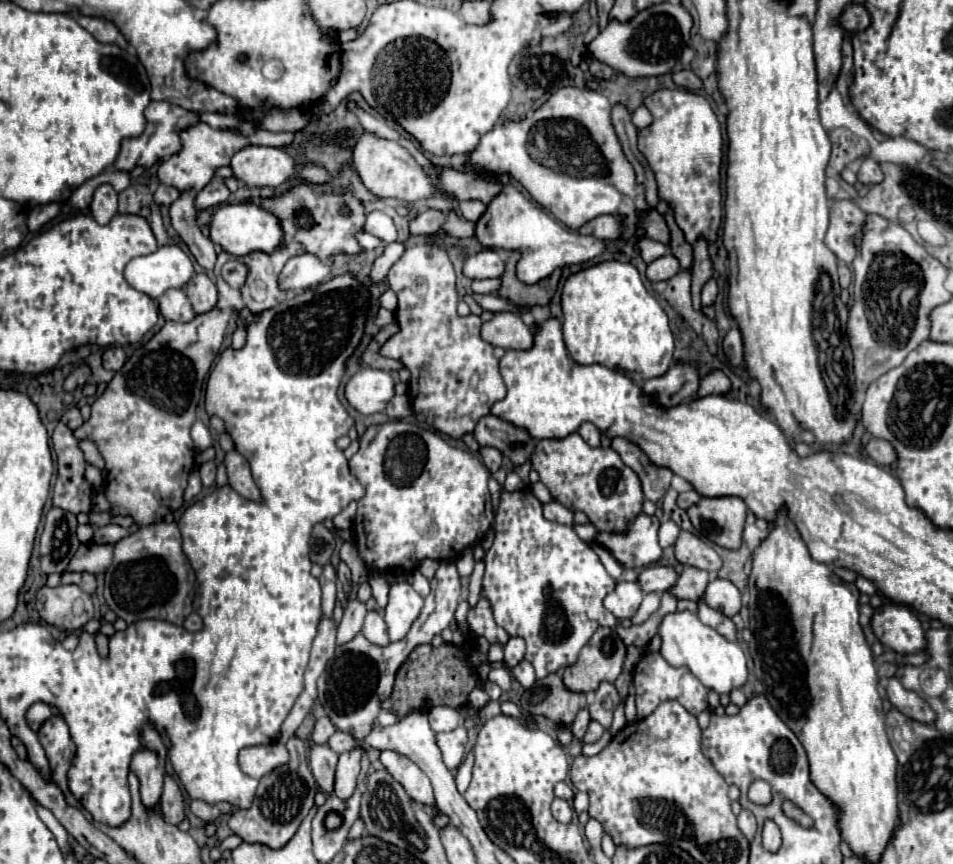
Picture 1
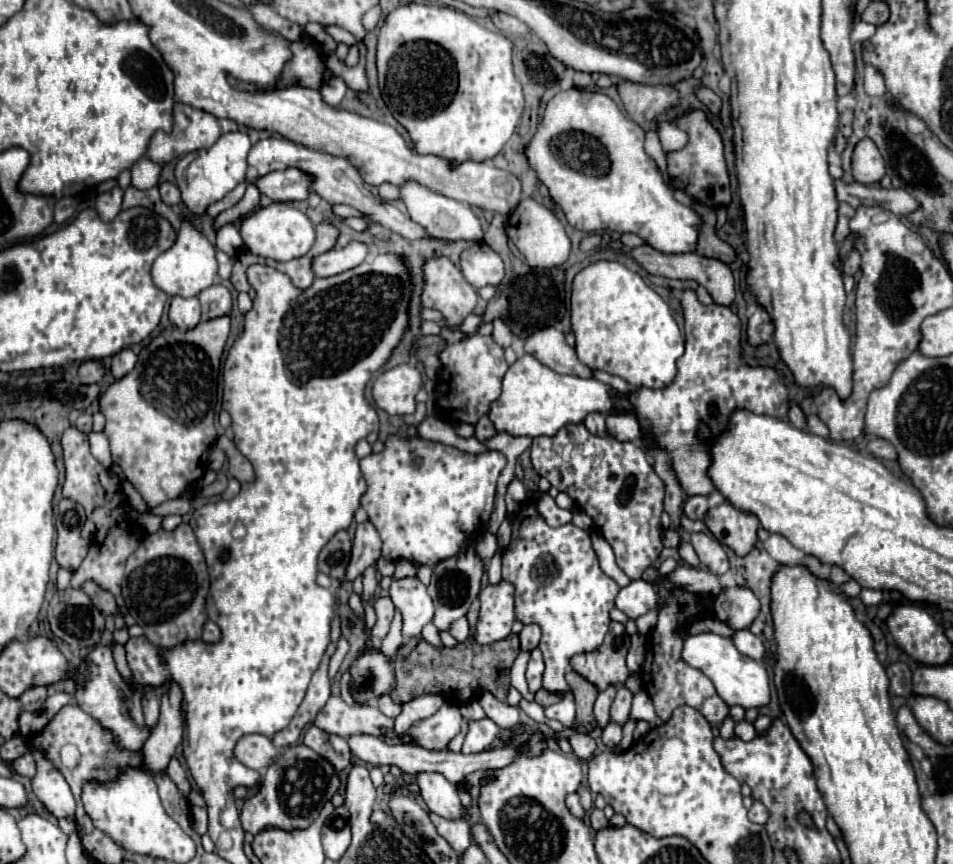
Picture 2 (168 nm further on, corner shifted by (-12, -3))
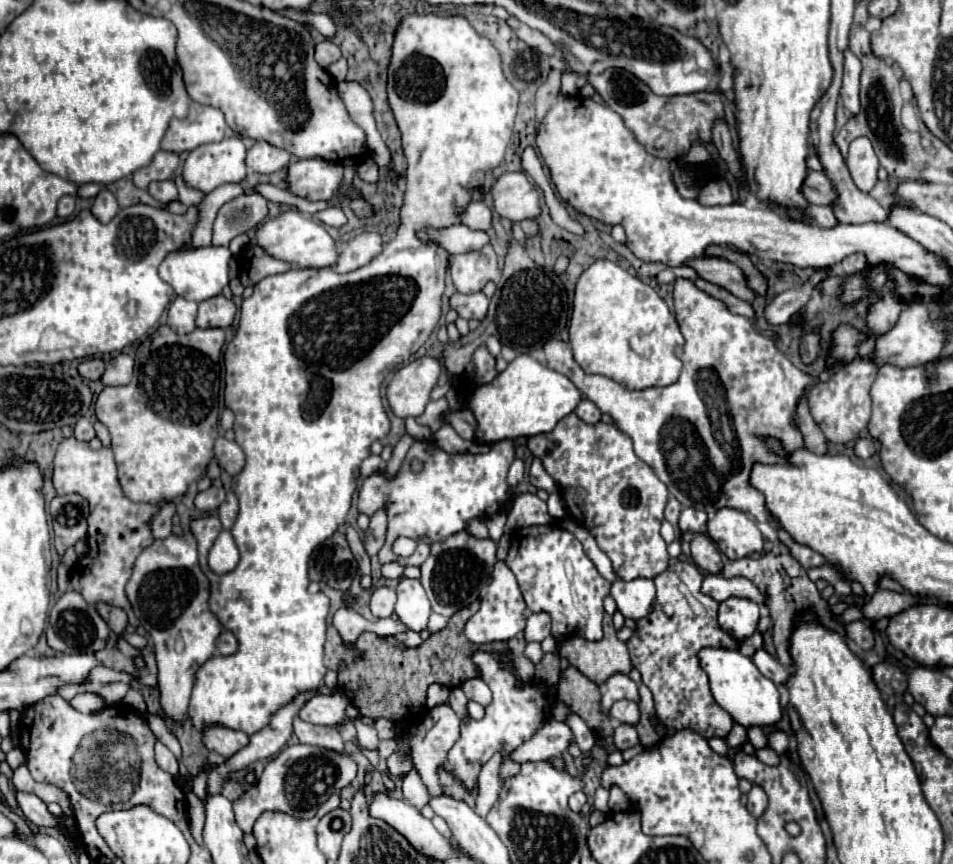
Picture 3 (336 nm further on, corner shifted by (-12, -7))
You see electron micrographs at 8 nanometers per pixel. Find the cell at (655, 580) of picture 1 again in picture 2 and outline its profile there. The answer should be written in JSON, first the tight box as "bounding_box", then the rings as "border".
{"bounding_box":[669,566,723,596],"border":[[[677,566],[669,576],[677,586],[683,586],[687,592],[699,594],[699,596],[717,596],[719,590],[723,590],[723,584],[717,574],[711,574],[709,570],[697,570],[693,566]]]}

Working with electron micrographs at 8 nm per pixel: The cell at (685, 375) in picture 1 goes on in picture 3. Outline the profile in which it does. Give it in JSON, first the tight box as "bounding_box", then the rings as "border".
{"bounding_box":[665,498,681,540],"border":[[[669,498],[669,502],[667,502],[667,508],[665,508],[665,518],[667,518],[667,522],[671,522],[671,526],[675,528],[675,534],[677,534],[677,540],[681,538],[681,530],[679,530],[679,526],[677,526],[677,520],[679,520],[679,514],[681,514],[681,504],[677,502],[677,498]]]}

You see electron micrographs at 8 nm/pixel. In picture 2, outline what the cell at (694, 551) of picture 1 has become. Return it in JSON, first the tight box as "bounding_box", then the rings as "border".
{"bounding_box":[691,534,729,576],"border":[[[691,534],[691,544],[693,544],[701,564],[705,564],[713,574],[721,576],[729,570],[727,554],[717,540],[709,538],[707,534]]]}

